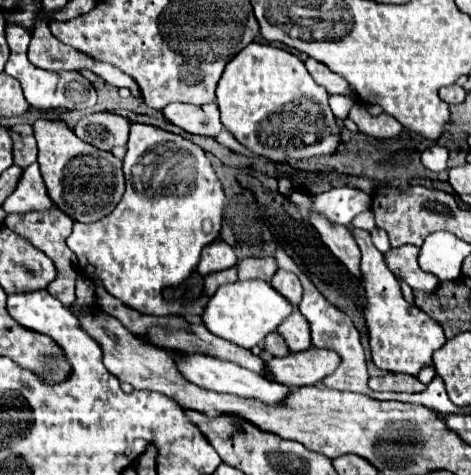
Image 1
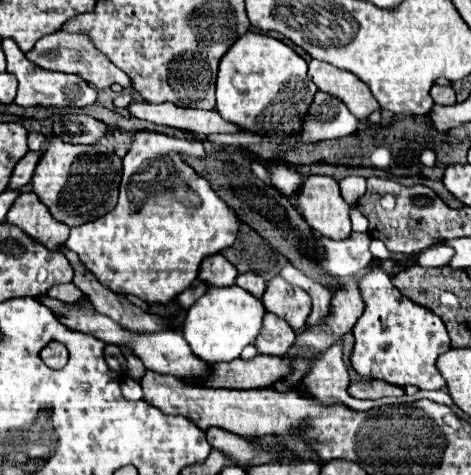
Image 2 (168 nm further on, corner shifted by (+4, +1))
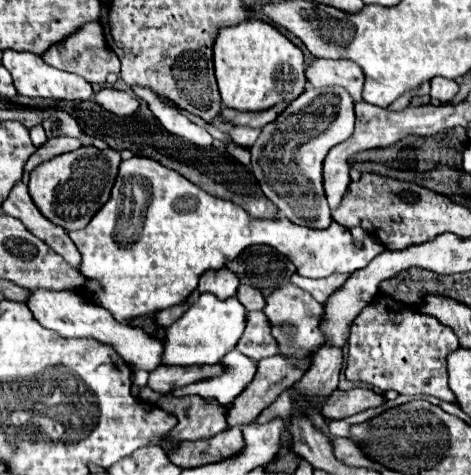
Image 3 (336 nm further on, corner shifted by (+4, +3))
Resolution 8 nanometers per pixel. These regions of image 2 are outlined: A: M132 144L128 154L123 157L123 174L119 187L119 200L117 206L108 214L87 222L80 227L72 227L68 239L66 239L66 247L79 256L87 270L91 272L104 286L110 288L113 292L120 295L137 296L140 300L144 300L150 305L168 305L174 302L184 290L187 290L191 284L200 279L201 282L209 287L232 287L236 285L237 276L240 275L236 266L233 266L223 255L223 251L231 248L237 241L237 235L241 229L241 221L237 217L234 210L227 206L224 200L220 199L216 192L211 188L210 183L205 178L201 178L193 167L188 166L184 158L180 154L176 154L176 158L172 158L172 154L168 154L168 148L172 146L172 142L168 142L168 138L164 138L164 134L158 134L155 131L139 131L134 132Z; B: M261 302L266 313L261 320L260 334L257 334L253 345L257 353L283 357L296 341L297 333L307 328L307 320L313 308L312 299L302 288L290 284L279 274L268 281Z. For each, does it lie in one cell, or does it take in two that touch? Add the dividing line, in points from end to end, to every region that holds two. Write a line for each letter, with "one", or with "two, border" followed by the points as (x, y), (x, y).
A: two, border (222, 253), (207, 256), (199, 264), (197, 278)
B: two, border (266, 311), (281, 317), (297, 332)

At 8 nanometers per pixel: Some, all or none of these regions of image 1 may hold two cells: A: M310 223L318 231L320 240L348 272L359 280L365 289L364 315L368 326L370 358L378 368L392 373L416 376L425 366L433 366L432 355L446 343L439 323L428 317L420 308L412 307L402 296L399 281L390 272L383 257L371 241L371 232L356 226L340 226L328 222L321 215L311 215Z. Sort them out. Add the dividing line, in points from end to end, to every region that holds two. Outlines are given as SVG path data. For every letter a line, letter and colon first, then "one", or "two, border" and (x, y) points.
A: two, border (350, 226), (350, 234), (360, 251), (359, 266), (363, 274), (360, 281)

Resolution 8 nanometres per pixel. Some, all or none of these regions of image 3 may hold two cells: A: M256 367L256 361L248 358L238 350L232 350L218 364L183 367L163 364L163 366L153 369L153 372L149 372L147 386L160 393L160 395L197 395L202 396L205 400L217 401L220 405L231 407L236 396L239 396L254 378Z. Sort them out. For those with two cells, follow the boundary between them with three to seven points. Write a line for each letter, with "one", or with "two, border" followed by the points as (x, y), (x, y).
A: two, border (218, 363), (225, 370), (220, 375), (176, 387), (170, 393)

